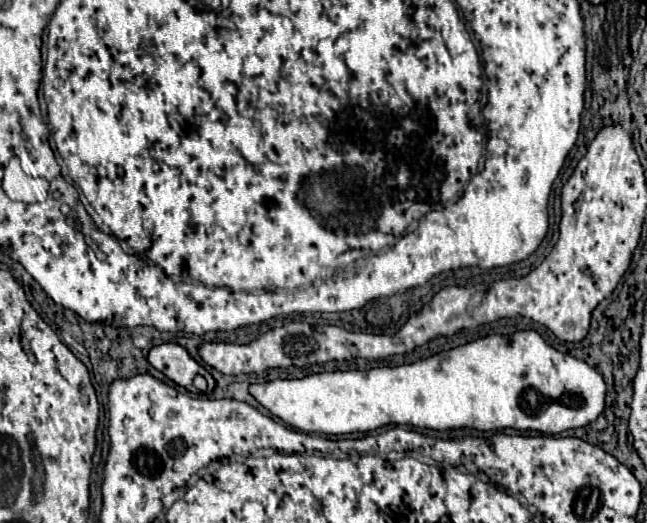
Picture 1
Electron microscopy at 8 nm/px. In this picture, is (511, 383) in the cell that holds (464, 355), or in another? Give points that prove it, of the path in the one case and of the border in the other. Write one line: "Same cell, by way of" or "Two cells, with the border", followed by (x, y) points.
Same cell, by way of (488, 368)

